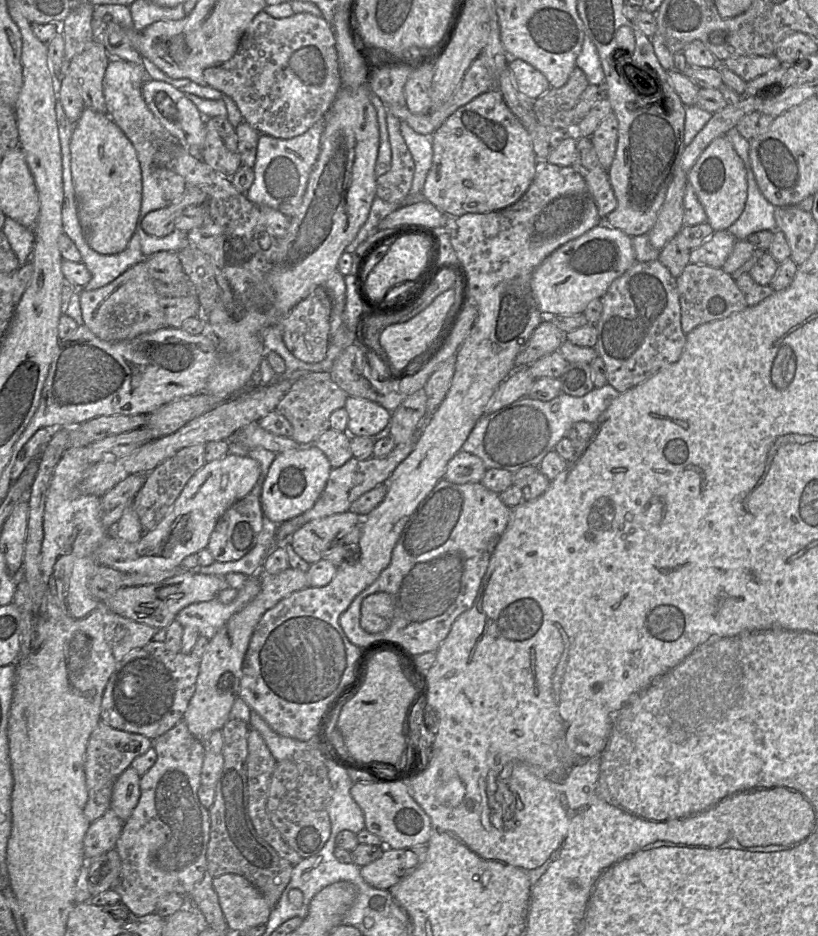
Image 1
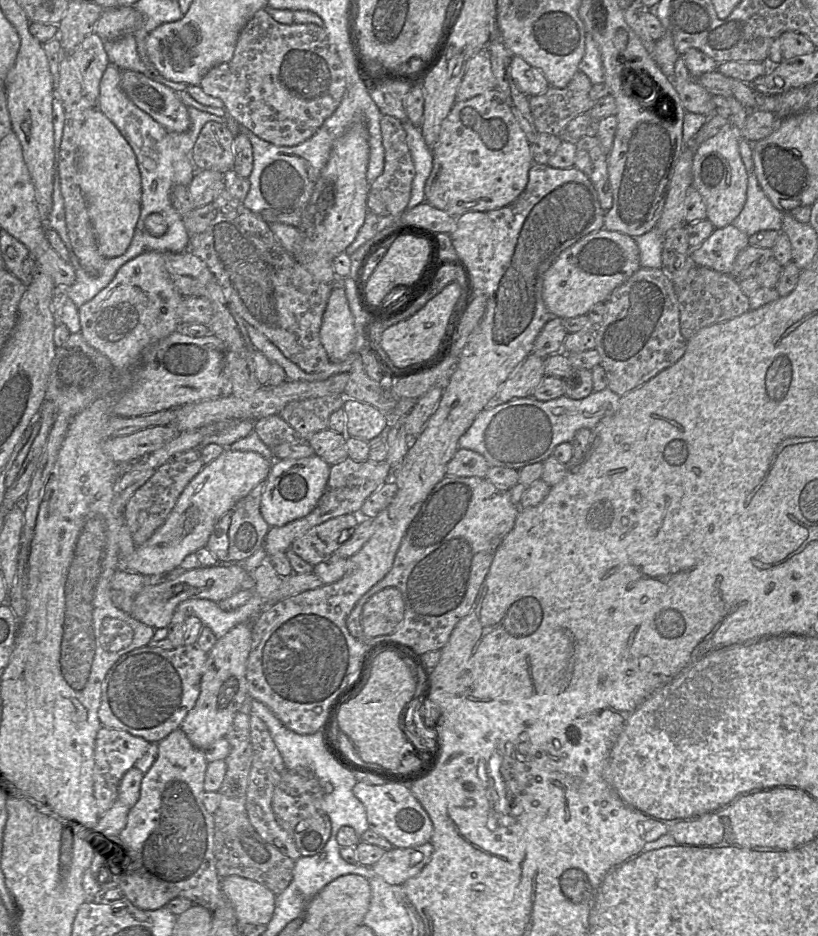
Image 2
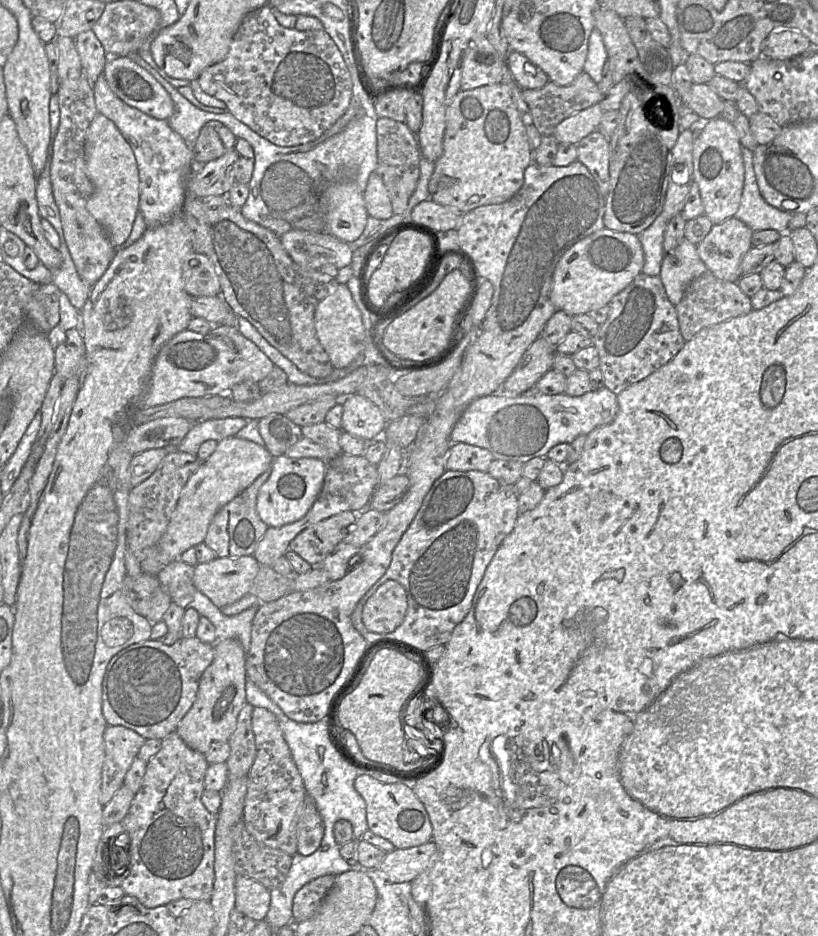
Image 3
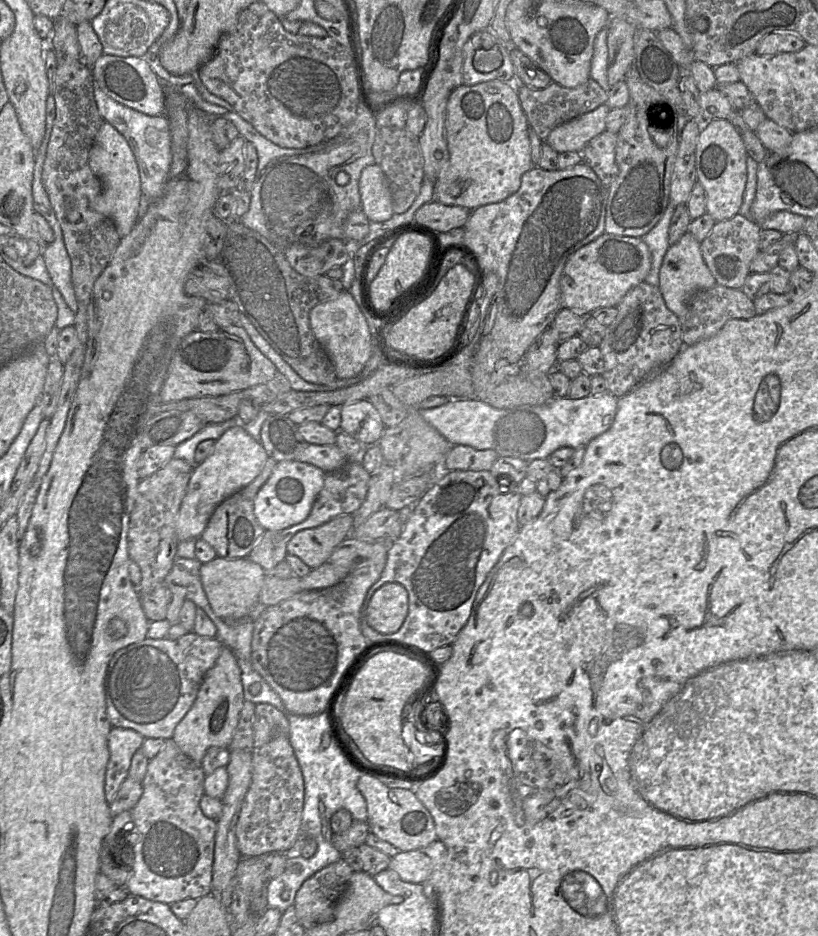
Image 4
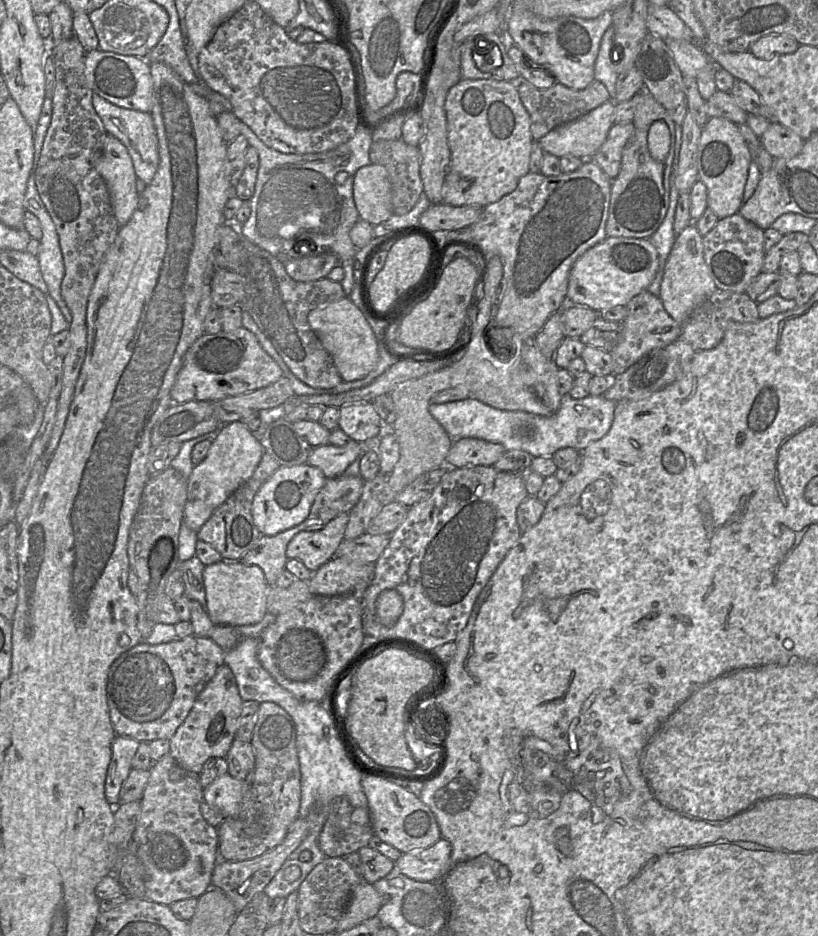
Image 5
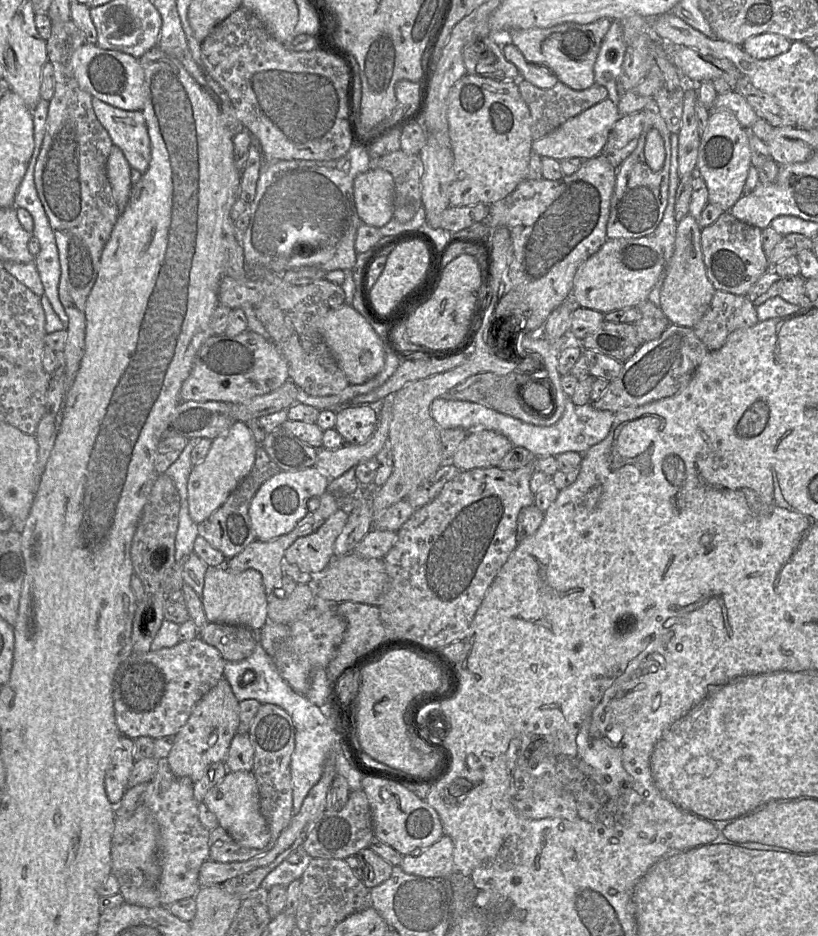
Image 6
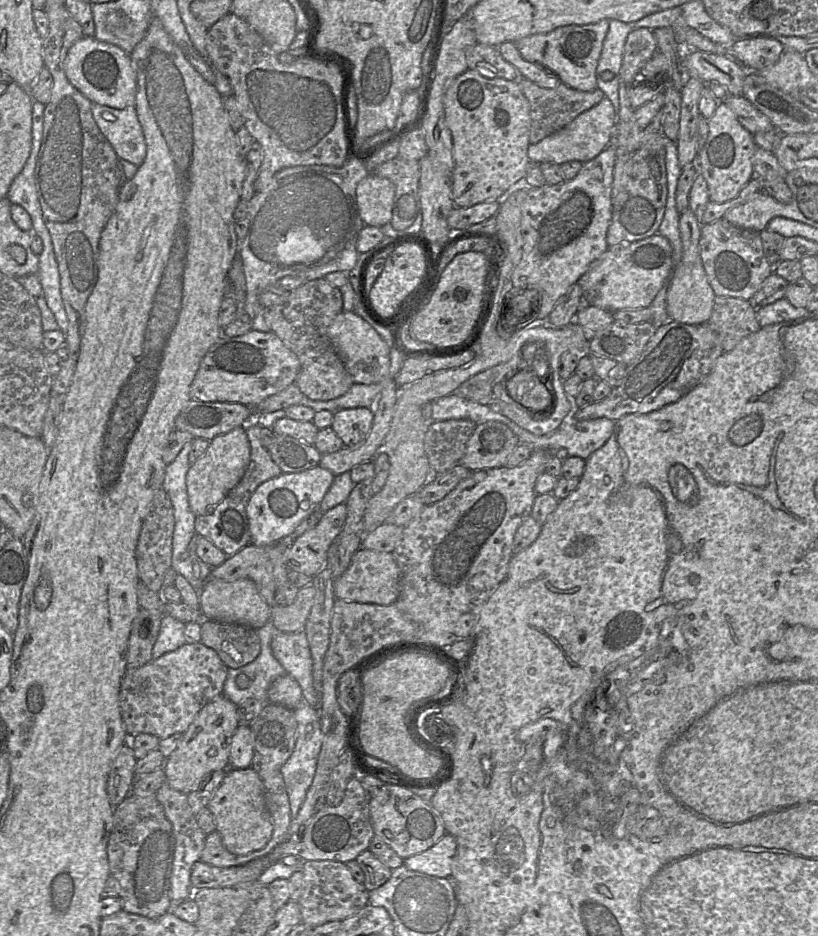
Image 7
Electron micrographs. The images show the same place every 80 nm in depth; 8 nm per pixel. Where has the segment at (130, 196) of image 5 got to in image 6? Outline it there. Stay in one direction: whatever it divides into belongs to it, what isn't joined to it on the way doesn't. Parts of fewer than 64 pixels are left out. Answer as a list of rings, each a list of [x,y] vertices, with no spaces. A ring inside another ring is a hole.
[[[114,144],[107,159],[106,171],[120,214],[129,202],[131,194],[131,166],[121,149]]]

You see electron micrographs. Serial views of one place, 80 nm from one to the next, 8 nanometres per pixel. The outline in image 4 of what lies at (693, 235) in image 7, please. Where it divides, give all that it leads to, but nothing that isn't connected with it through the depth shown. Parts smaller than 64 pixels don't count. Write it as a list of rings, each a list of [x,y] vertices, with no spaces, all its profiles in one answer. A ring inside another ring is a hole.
[[[688,231],[666,252],[659,273],[659,289],[667,308],[677,317],[684,316],[690,299],[699,291],[716,285],[701,252],[701,243]]]

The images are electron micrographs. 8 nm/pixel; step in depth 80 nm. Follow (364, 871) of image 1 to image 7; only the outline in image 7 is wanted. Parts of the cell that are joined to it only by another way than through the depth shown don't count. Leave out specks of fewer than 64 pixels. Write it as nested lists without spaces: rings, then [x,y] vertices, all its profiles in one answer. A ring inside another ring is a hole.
[[[446,833],[427,850],[404,859],[404,865],[410,870],[440,878],[450,878],[456,851],[455,837]]]

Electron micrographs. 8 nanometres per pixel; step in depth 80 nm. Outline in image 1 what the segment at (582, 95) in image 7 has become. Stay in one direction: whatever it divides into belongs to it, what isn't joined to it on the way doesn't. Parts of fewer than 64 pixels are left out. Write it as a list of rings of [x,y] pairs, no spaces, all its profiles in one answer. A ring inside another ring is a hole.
[[[575,67],[567,83],[561,88],[550,88],[532,103],[538,124],[565,130],[571,135],[576,121],[576,106],[580,96],[589,85],[584,72]]]

